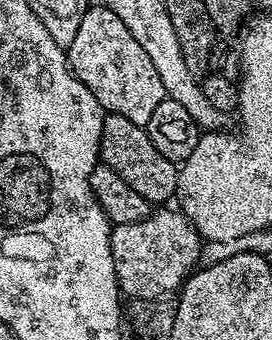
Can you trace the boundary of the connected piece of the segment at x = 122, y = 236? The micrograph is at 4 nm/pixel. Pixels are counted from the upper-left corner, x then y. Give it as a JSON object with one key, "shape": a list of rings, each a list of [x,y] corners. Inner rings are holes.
{"shape":[[[172,206],[153,211],[142,222],[117,224],[112,229],[110,250],[114,254],[116,280],[120,283],[121,293],[125,297],[133,296],[133,301],[171,297],[199,262],[202,237],[183,212],[168,207]]]}

